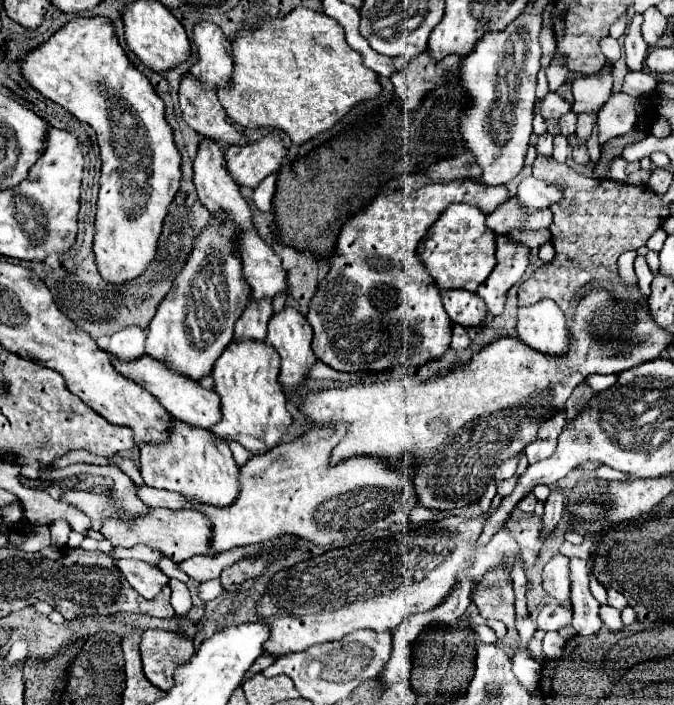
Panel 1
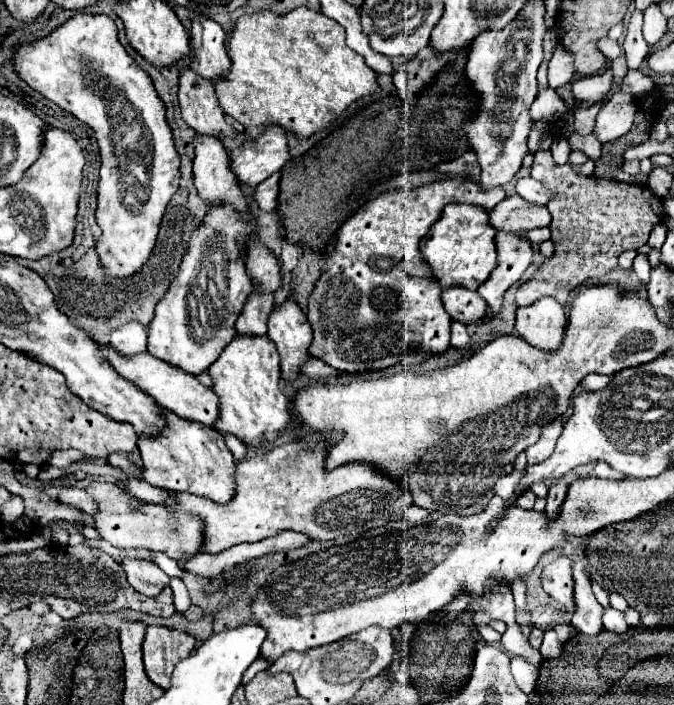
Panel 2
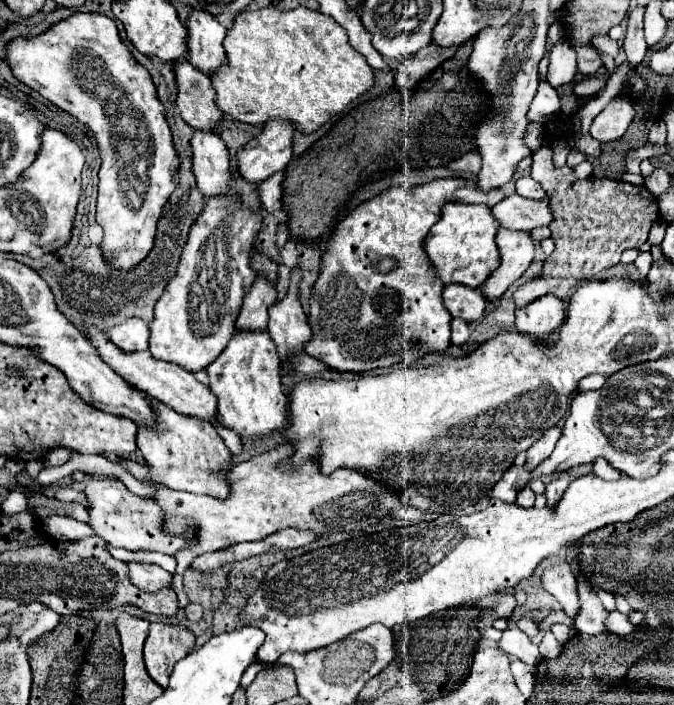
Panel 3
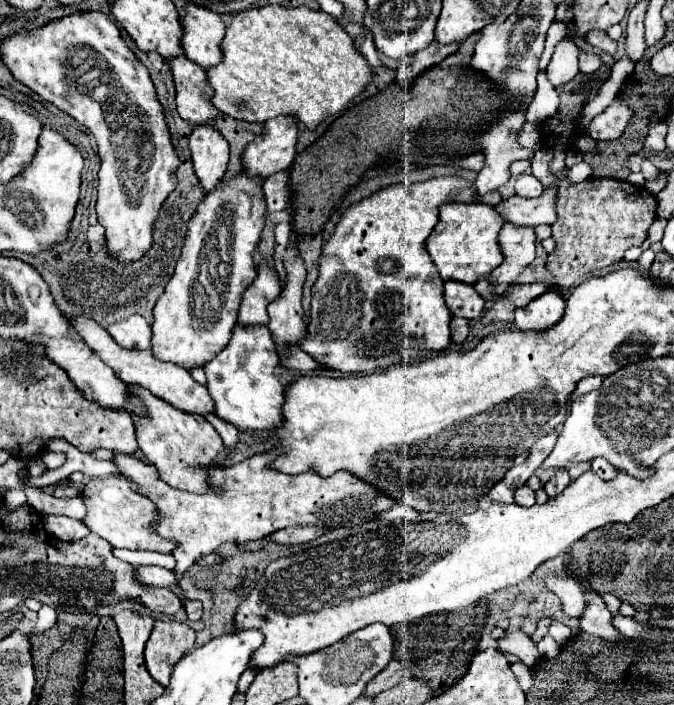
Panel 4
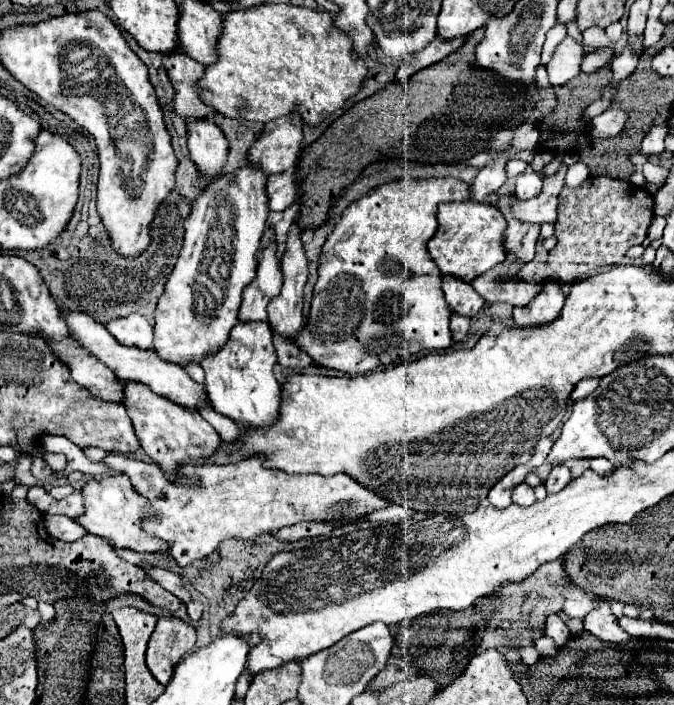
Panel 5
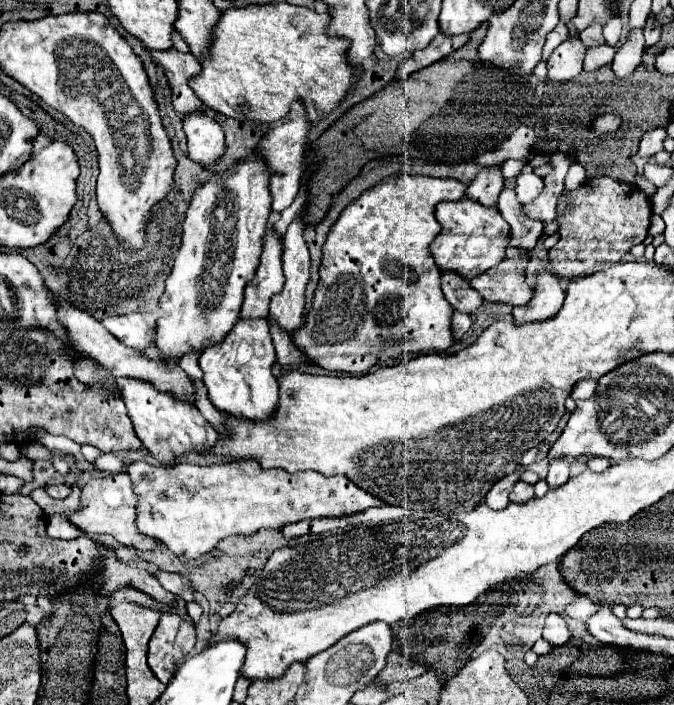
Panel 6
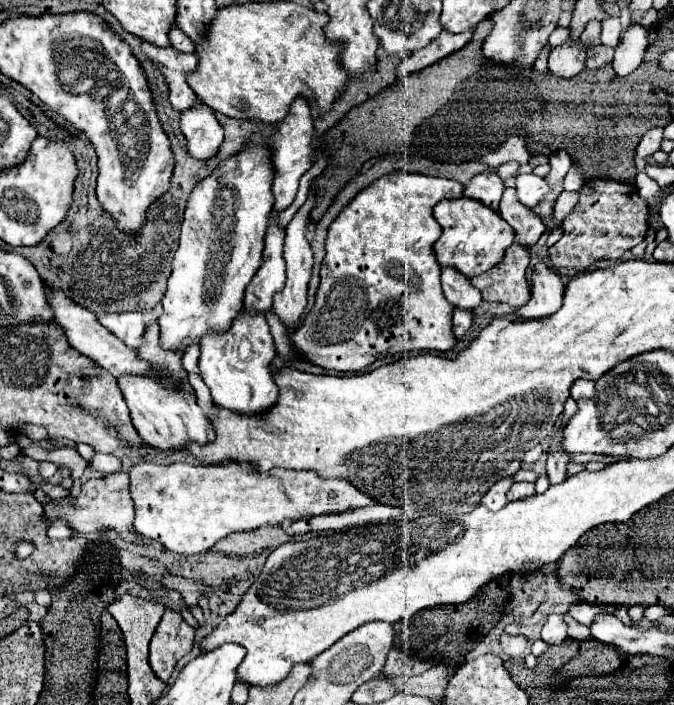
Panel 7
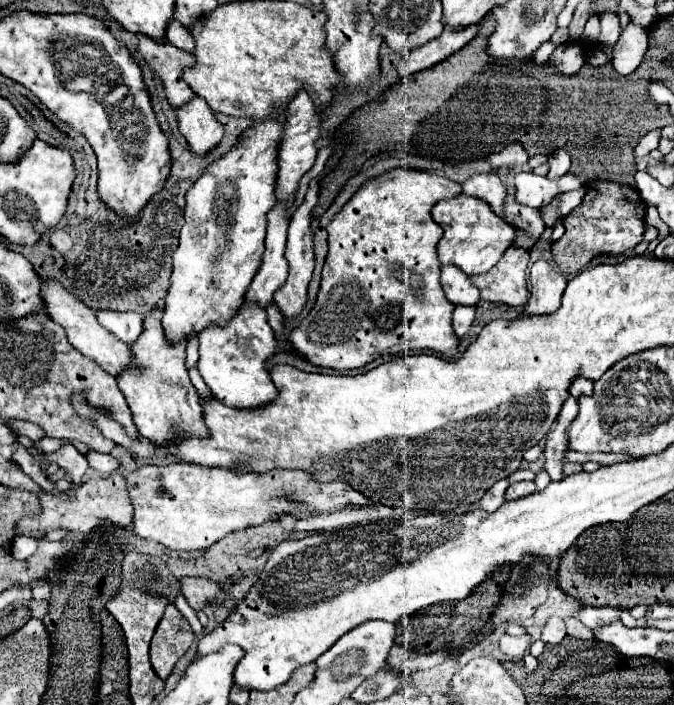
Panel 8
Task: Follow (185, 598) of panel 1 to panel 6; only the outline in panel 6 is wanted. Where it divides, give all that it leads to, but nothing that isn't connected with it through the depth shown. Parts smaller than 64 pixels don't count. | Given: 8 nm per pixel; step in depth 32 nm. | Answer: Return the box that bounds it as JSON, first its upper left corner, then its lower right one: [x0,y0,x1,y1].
[94,454,382,560]

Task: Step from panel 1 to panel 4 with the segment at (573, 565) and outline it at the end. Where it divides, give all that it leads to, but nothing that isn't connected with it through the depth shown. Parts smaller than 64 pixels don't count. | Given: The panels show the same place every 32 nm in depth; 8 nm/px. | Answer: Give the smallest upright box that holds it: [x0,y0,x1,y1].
[580,590,626,640]

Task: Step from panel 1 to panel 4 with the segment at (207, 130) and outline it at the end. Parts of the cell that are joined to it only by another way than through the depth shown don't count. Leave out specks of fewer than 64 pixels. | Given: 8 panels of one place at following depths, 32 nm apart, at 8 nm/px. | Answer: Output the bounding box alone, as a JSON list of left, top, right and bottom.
[166,54,220,124]

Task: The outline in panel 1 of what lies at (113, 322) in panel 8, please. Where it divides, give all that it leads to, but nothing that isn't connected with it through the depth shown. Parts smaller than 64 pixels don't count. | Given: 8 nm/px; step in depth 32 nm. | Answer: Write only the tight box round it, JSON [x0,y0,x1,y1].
[108,326,146,362]

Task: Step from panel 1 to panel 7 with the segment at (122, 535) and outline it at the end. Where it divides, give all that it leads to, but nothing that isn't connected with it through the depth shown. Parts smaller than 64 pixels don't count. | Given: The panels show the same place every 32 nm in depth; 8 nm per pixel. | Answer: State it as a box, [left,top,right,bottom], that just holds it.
[42,472,138,542]

